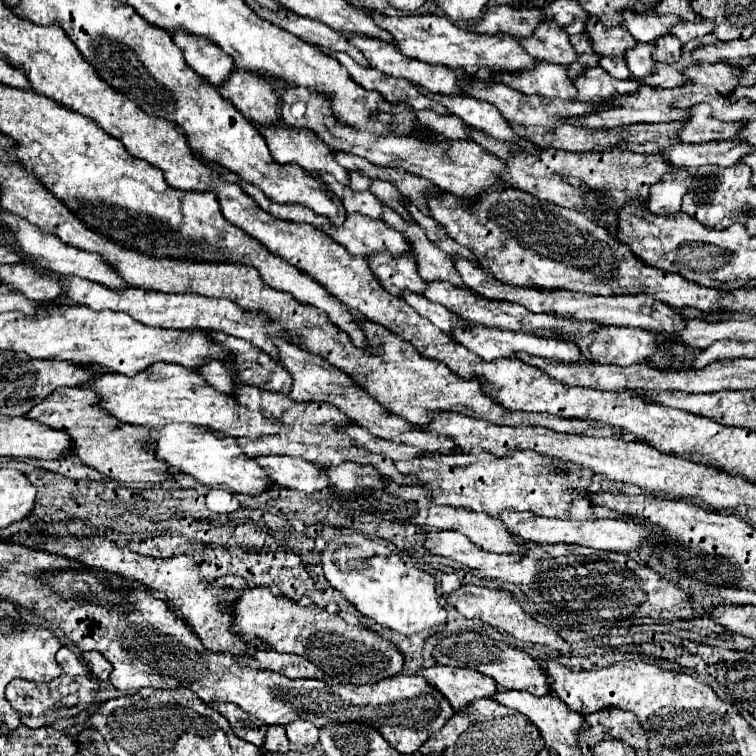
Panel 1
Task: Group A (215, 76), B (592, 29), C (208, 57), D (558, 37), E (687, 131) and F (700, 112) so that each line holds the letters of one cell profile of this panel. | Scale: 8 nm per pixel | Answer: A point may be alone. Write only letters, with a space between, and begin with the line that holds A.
A C
B
D
E F

